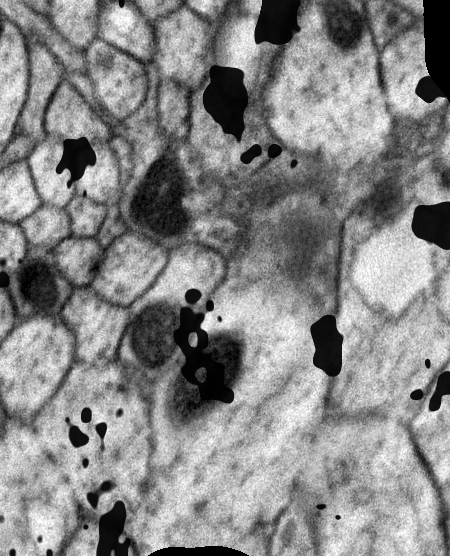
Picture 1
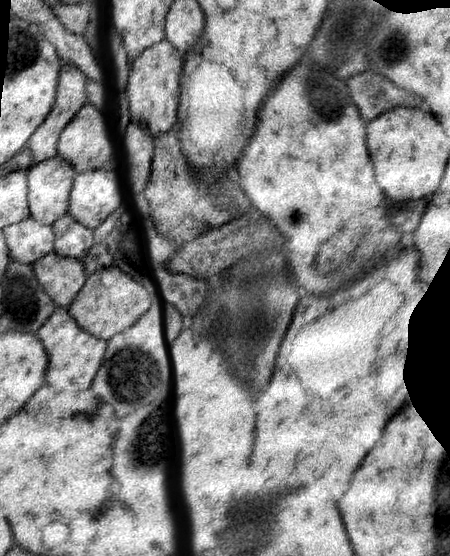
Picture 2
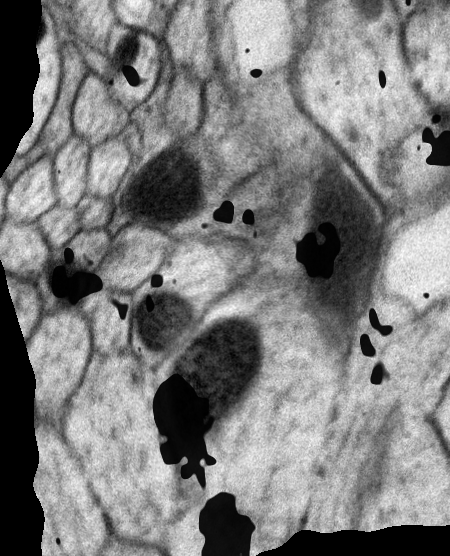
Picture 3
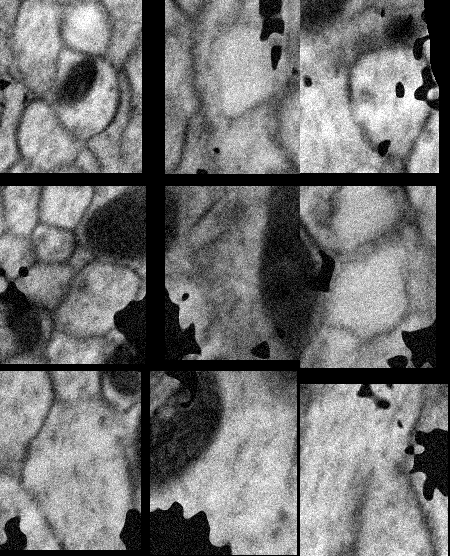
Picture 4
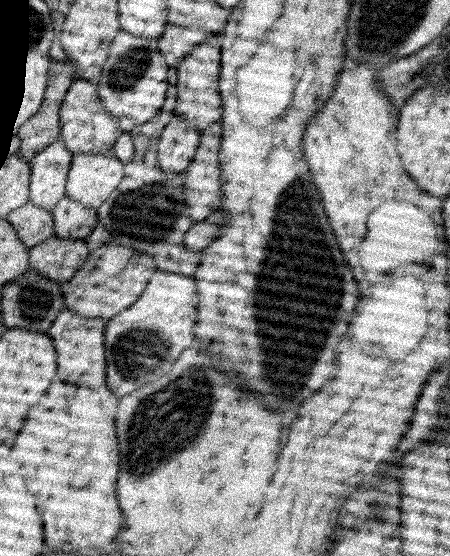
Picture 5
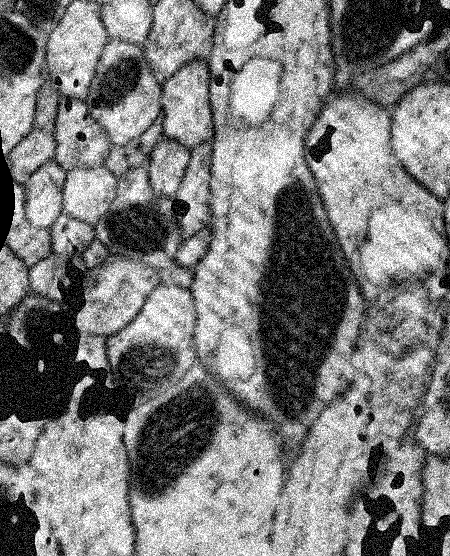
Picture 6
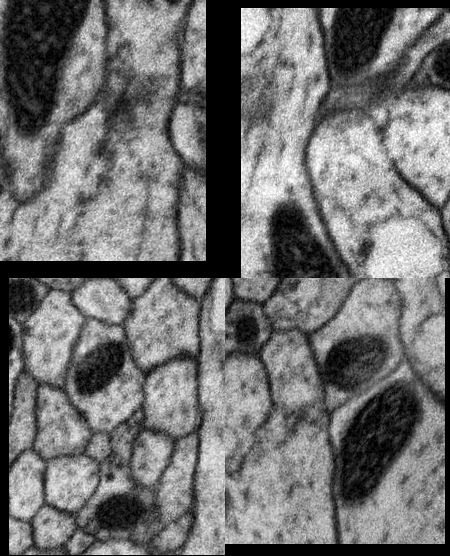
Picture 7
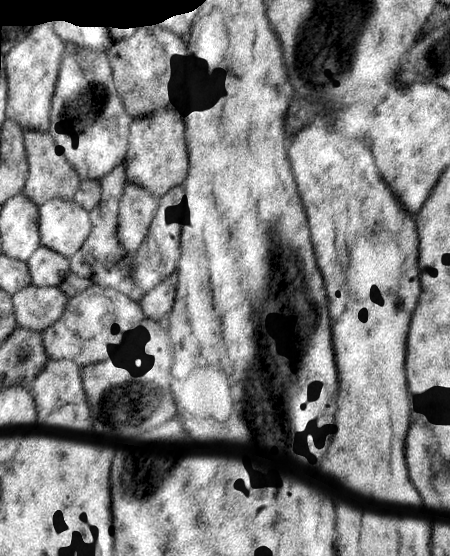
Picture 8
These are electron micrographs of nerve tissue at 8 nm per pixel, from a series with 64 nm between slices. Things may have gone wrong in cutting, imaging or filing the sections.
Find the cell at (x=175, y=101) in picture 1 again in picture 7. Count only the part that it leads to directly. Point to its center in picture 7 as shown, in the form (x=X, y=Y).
(x=154, y=450)

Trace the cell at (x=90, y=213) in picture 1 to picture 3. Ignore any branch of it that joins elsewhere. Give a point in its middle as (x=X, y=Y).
(x=96, y=214)

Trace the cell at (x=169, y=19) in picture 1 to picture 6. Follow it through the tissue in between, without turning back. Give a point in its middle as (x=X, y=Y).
(x=186, y=99)

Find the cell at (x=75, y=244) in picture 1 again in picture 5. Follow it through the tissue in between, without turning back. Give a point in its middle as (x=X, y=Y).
(x=60, y=261)

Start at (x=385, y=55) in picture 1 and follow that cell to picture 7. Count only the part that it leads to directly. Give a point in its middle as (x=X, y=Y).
(x=430, y=136)

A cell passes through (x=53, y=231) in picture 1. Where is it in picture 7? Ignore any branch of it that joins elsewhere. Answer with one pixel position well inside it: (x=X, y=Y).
(x=14, y=536)

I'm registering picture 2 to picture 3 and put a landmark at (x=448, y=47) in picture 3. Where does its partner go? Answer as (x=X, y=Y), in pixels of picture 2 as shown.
(x=414, y=153)

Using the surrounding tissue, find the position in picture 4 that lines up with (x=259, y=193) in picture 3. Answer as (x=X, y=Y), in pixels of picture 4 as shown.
(x=221, y=217)

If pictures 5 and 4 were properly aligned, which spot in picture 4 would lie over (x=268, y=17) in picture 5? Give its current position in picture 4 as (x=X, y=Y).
(x=229, y=10)

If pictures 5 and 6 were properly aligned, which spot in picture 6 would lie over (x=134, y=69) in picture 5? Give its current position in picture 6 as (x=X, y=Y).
(x=126, y=81)

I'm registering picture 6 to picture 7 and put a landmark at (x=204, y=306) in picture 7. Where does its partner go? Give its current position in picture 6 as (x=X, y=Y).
(x=217, y=23)

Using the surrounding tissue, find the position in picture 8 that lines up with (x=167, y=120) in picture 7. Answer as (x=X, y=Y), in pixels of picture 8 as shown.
(x=400, y=445)

